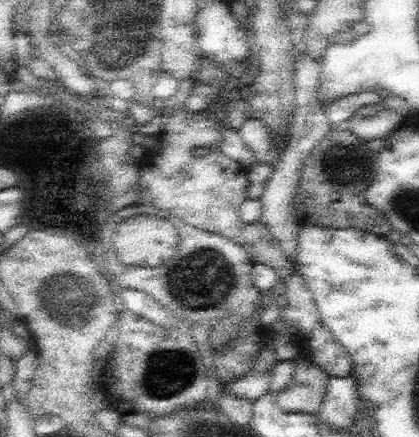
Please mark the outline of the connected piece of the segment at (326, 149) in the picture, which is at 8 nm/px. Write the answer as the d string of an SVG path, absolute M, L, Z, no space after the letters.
M347 121L332 128L305 160L293 202L296 216L312 226L352 227L377 235L393 231L391 222L379 210L373 210L364 198L378 170L377 154L379 151L373 151L367 141L351 132Z

